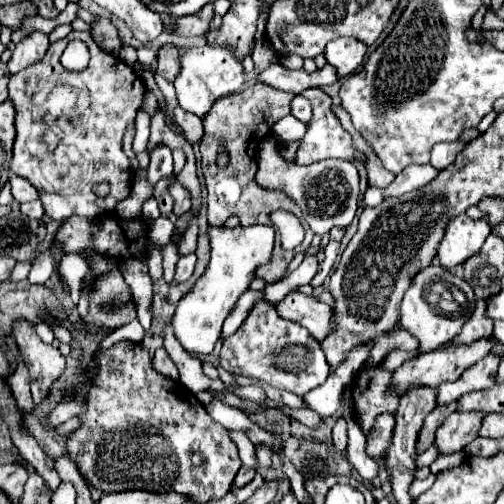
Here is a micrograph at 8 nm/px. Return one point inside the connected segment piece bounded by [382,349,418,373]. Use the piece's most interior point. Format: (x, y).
(394, 360)

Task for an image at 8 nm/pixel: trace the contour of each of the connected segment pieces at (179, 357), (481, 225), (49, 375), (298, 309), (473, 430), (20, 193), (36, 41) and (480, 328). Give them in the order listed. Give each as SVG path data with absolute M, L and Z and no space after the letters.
M172 319L166 321L164 325L164 349L168 351L170 359L174 361L178 371L180 371L180 383L186 387L191 393L197 394L198 391L204 391L204 389L211 388L215 391L225 390L223 382L218 380L208 379L204 373L202 373L202 363L200 359L196 359L194 355L186 353L174 331L172 331Z
M458 215L450 221L448 231L438 247L438 261L444 269L466 263L470 255L476 255L490 235L492 227L486 219L470 219L468 215Z
M16 321L12 337L20 347L20 355L24 357L26 367L30 369L32 399L38 405L40 399L46 397L50 385L64 373L64 355L56 347L42 343L32 323L28 321Z
M292 291L284 301L274 305L278 315L304 325L314 339L324 339L332 331L332 307L318 301L316 297L306 297L300 291Z
M454 411L436 431L436 449L438 455L452 455L462 451L470 441L478 437L478 429L482 423L482 417L478 411L470 413L458 413Z
M14 173L10 175L10 187L12 187L14 201L18 201L18 203L26 203L26 201L36 201L38 199L38 191L28 181L24 181L22 177L18 177Z
M32 31L20 43L16 43L12 59L8 61L8 71L14 75L32 63L38 63L46 55L48 45L50 45L48 35L44 35L40 31Z
M476 299L476 309L472 313L472 319L468 319L468 323L464 323L460 335L456 335L456 339L452 339L452 343L446 343L444 347L458 347L458 345L470 345L482 337L490 337L492 335L492 319L486 317L486 303L482 299Z

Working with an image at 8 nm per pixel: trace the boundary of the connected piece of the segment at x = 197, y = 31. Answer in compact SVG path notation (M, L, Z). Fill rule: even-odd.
M208 3L198 13L176 19L174 31L180 37L198 37L198 35L204 35L208 31L208 27L210 27L212 15L214 15L214 7L212 7L212 3Z

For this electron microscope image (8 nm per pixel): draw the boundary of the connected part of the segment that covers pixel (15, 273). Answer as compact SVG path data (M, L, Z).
M29 261L25 262L17 262L15 267L13 268L10 280L18 282L23 279L26 279L31 269L31 264Z

